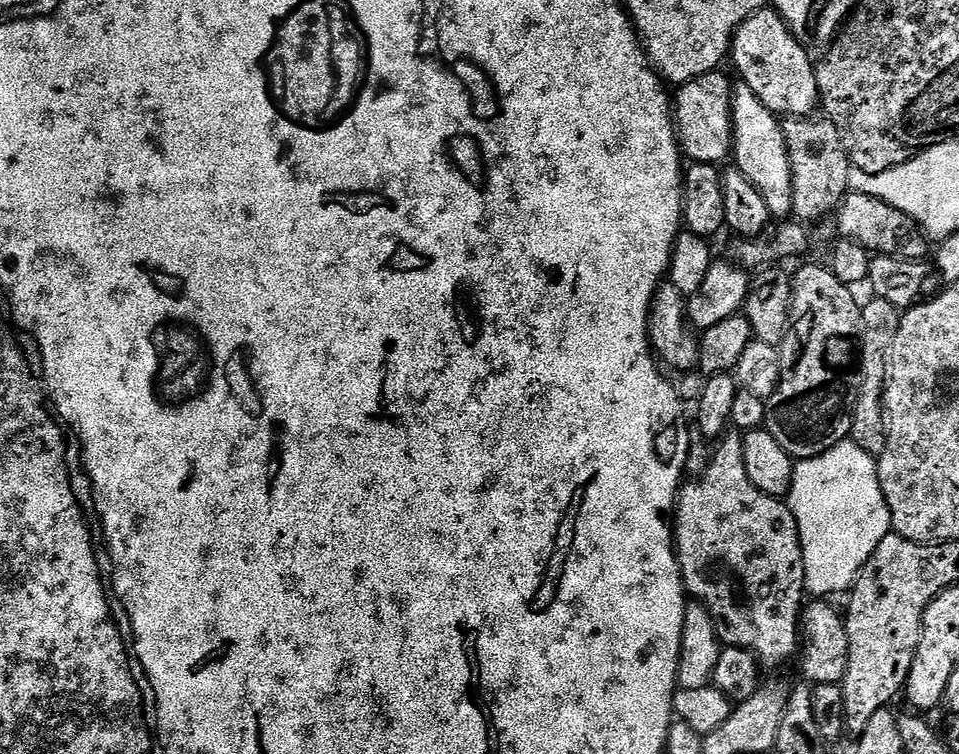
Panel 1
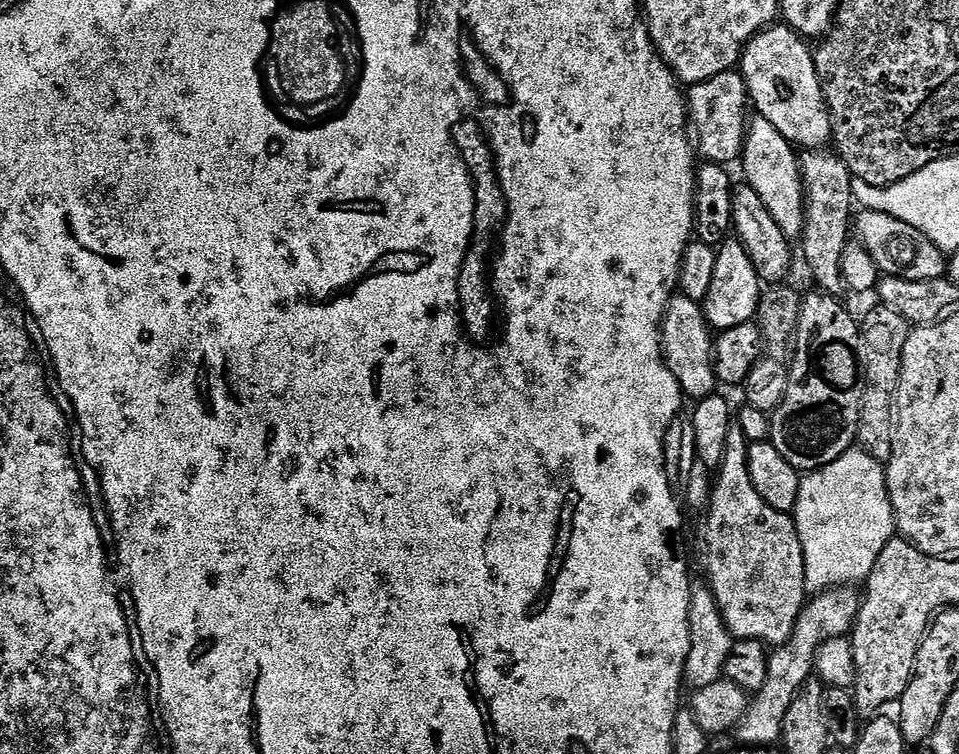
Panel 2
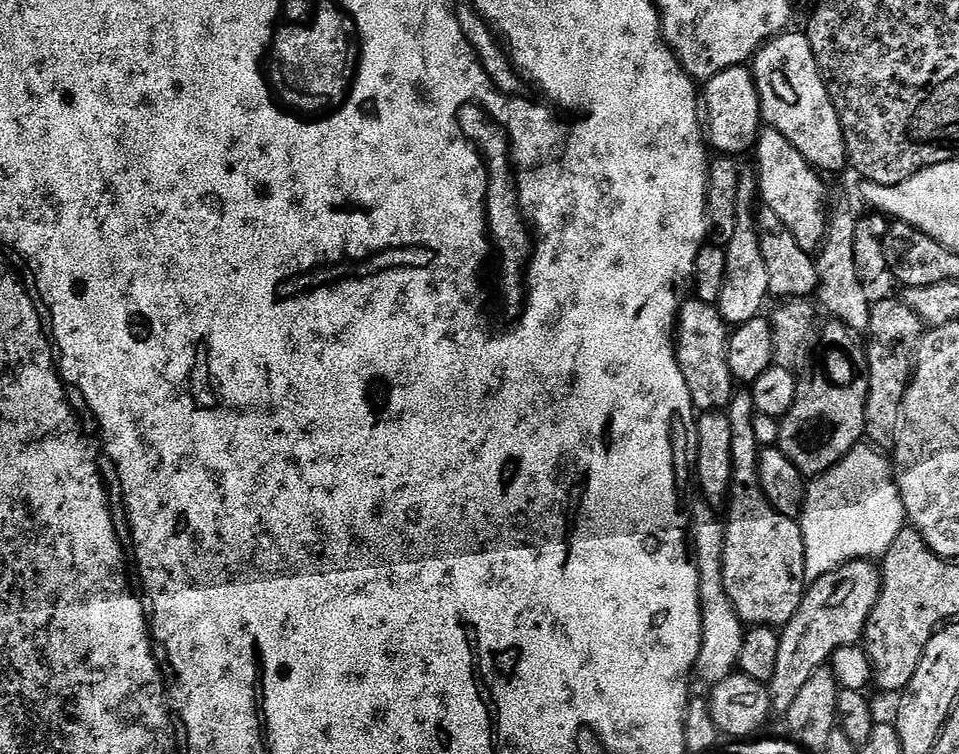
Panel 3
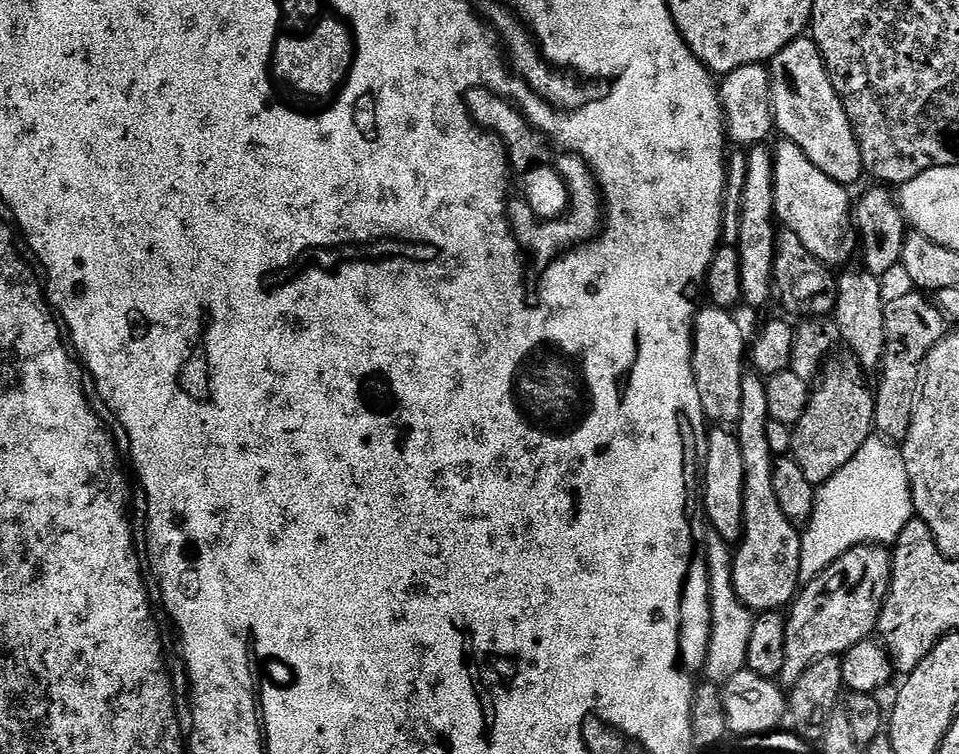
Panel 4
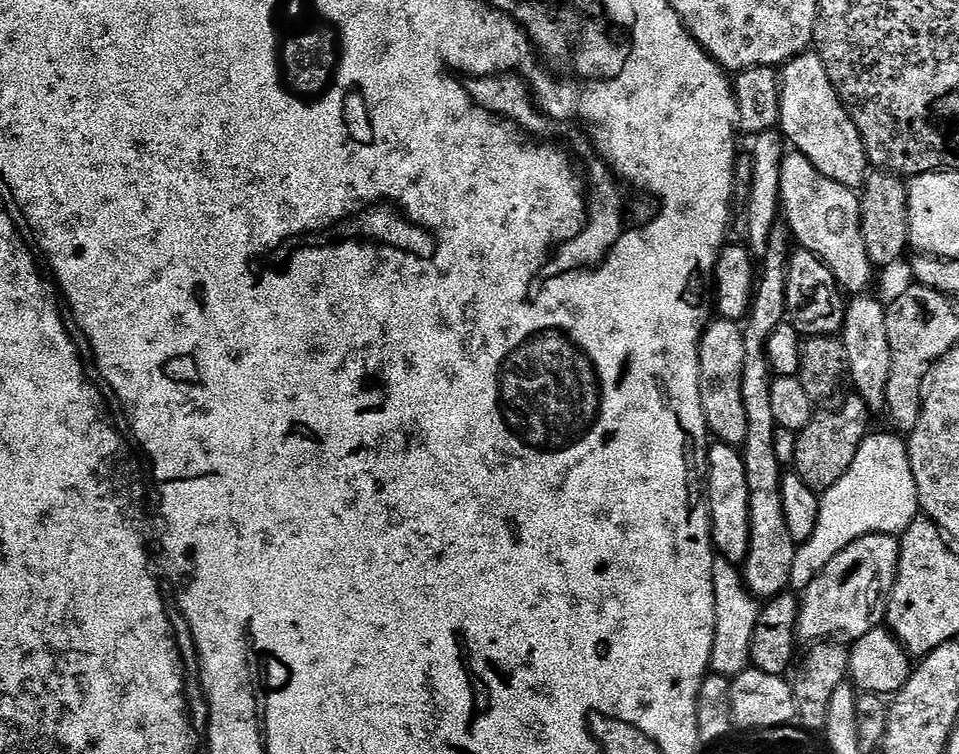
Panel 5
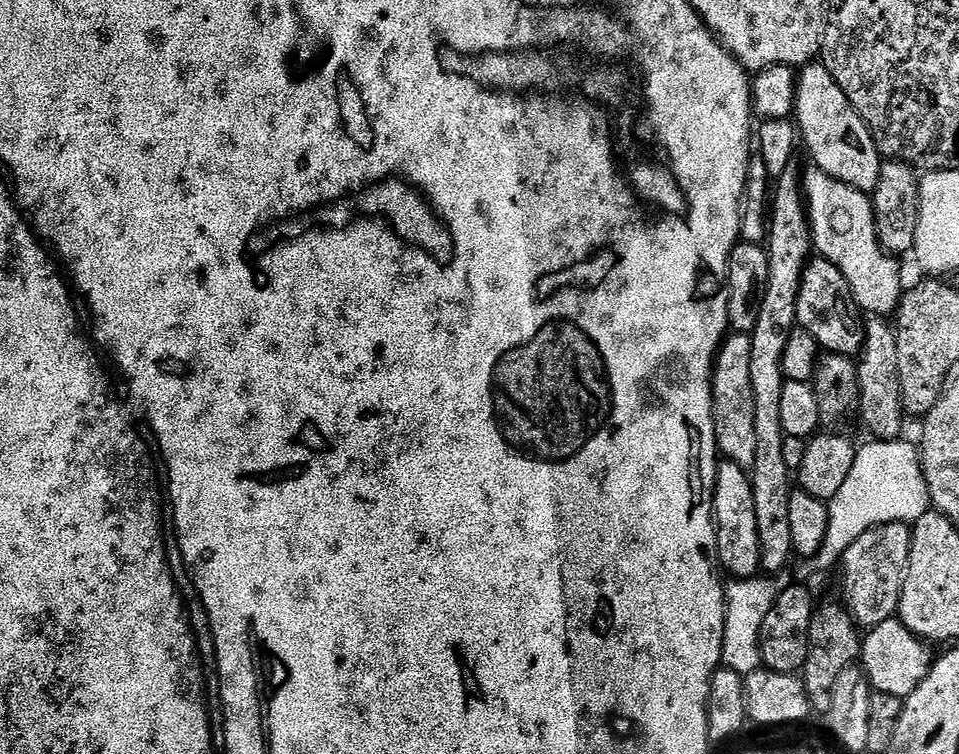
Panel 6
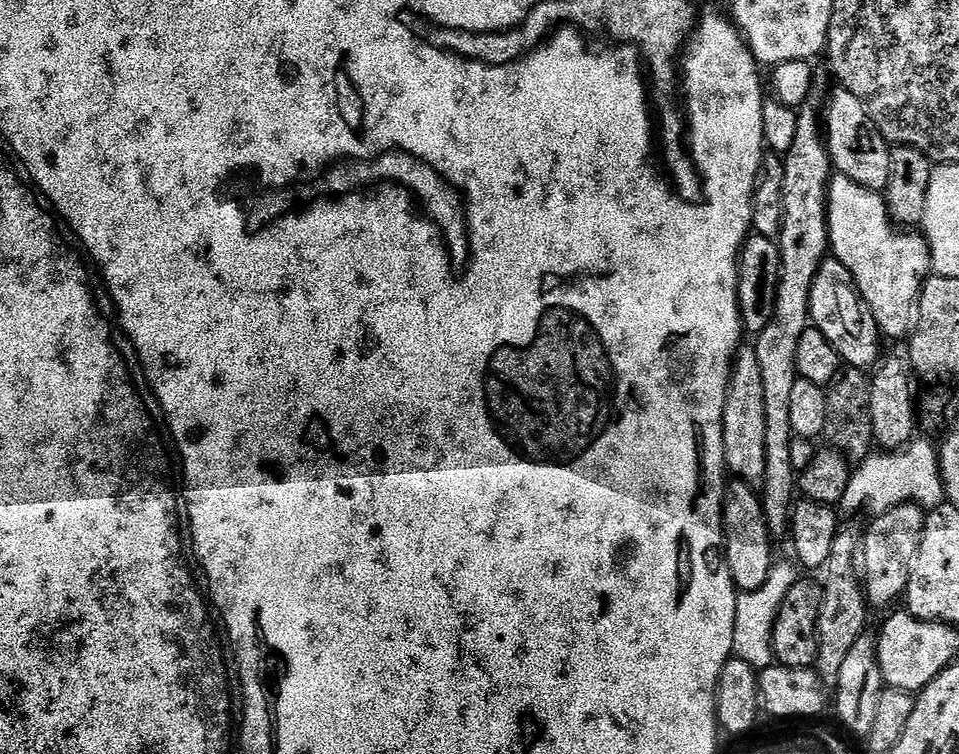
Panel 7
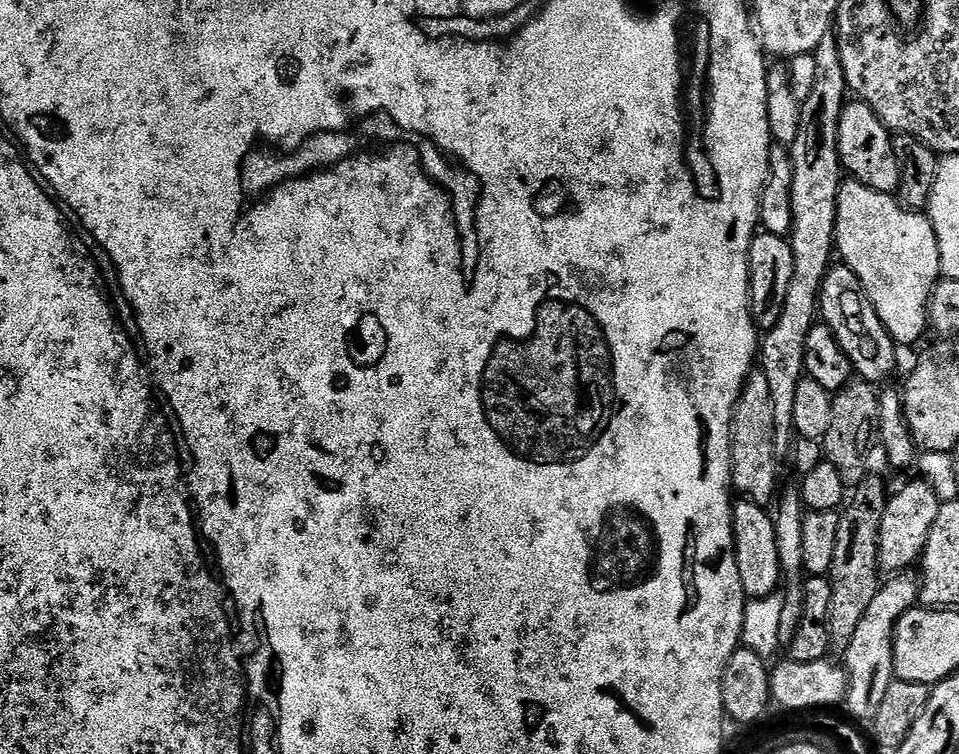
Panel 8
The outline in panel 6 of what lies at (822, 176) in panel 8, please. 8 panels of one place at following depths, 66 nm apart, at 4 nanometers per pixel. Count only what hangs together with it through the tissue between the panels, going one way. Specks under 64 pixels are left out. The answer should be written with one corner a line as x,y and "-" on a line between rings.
791,166
780,175
770,196
770,219
766,224
770,278
766,278
766,294
760,299
758,326
754,326
750,334
750,386
754,388
754,435
758,442
750,475
754,510
758,513
760,567
768,574
785,571
789,567
788,559
794,556
790,542
790,494
794,491
794,480
782,458
782,442
786,435
782,422
782,390
786,383
782,358
788,336
797,327
798,290
804,267
814,252
802,176
795,170

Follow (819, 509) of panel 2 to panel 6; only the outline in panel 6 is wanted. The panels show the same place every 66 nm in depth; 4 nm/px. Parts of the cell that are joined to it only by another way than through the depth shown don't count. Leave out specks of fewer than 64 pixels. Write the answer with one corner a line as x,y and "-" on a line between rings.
904,438
896,440
873,439
872,444
860,444
854,466
850,466
850,474
838,494
827,501
828,529
826,542
822,542
822,550
811,557
818,571
827,568
835,569
844,559
844,552
866,530
877,528
883,524
911,525
922,514
932,508
930,490
926,486
924,468
920,465
920,450
915,443
907,444

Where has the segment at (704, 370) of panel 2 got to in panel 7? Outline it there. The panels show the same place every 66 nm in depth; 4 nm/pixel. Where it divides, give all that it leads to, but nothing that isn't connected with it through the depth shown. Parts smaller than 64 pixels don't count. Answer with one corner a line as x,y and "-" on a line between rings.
744,346
737,351
736,359
732,366
732,376
728,380
728,397
724,399
724,466
725,469
735,479
743,480
745,484
749,486
756,486
763,481
765,470
766,470
766,408
764,406
764,399
762,398
762,372
758,370
758,360
756,358
755,347

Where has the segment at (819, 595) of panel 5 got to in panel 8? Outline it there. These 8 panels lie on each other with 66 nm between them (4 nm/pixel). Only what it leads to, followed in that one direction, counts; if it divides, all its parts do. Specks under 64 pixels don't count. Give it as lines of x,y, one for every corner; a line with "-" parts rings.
931,483
908,484
896,497
889,499
880,513
880,533
878,534
878,562
879,571
884,574
900,574
908,567
915,565
924,555
924,543
928,540
930,530
934,526
934,518
938,518
938,510
942,503
941,497

